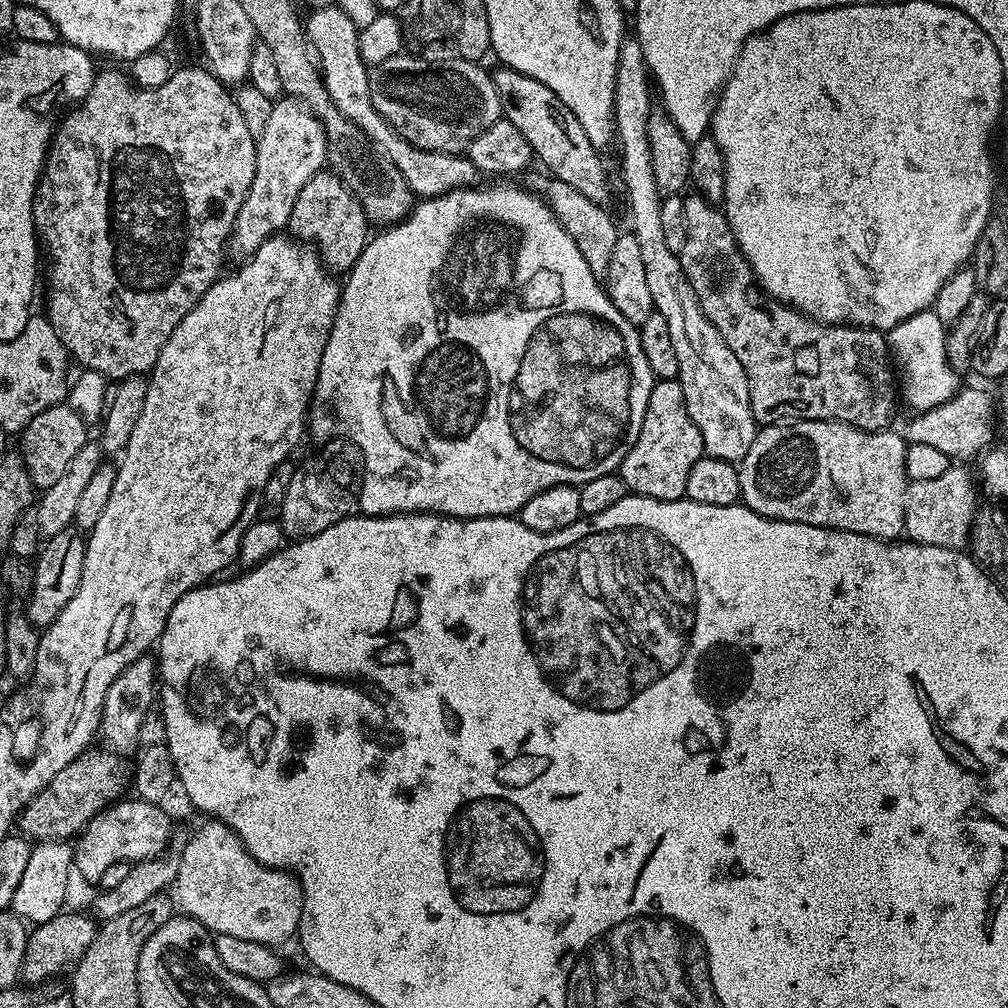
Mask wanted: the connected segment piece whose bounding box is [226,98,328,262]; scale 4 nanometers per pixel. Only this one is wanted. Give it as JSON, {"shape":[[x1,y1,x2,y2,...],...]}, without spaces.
{"shape":[[277,99,270,110,270,119,266,121,266,130,262,130,262,134,256,137,254,182,250,182,250,190,238,210,238,218,226,245,227,255,232,255,236,262,243,262,260,249,262,242,283,233,288,227,290,210,294,210,294,202,298,202,298,194,302,194,302,186,306,186,312,175,325,167,327,158,328,143,320,121,295,99]]}

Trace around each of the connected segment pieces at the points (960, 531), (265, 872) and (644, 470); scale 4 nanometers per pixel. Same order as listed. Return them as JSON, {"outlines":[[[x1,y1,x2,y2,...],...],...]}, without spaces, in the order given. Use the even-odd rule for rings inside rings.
{"outlines":[[[950,466,946,474,926,482,909,483,904,499,904,532,909,541,929,544,938,548,963,549,974,531,976,492,972,489,974,478,964,468],[973,515,973,516,972,516]],[[207,822,192,836,176,864,175,903,185,917,197,920,209,933,216,936,233,936,242,940,253,940,255,944,277,946,283,940,297,935,304,895,300,881,291,872,278,868,267,868,248,853,243,840,226,824]],[[660,378,655,382,657,384,648,396,648,405,645,408,643,405,638,420,640,429,636,432,636,441,629,446,618,475,629,493,655,500,682,500,685,499,690,466,705,455,702,434,698,434,698,426,694,426,686,410,686,398,679,379]]]}

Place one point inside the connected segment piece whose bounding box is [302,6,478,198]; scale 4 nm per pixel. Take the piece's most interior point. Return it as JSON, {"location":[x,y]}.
{"location":[333,37]}

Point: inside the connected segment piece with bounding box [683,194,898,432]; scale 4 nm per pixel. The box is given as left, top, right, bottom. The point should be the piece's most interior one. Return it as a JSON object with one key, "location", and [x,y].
{"location":[797,367]}

